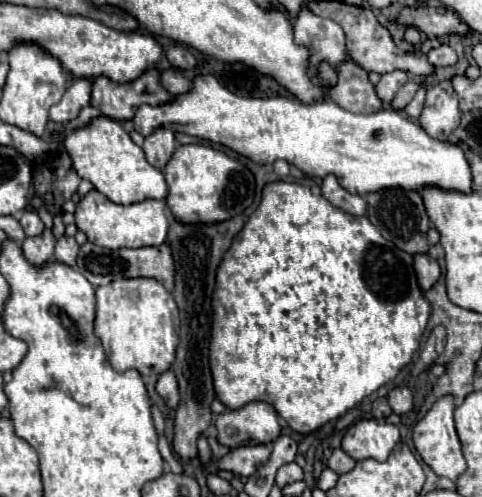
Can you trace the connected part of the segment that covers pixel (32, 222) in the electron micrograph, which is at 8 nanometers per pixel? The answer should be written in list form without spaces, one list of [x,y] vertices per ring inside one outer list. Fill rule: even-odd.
[[[23,211],[23,215],[21,215],[21,227],[23,227],[23,231],[25,231],[29,237],[41,235],[43,229],[45,229],[43,221],[39,219],[39,215],[37,215],[37,213],[31,213],[31,211]]]

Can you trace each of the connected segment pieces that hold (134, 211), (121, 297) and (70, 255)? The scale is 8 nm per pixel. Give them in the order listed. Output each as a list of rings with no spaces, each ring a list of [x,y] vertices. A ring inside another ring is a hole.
[[[97,189],[89,191],[79,203],[75,211],[75,225],[81,229],[87,239],[99,247],[107,249],[137,249],[137,247],[151,247],[163,245],[169,229],[169,221],[165,217],[165,201],[145,199],[133,205],[117,205],[101,195]]]
[[[121,279],[103,287],[95,289],[96,315],[95,335],[101,339],[103,349],[109,357],[109,363],[115,371],[147,371],[153,375],[165,373],[171,363],[175,361],[175,349],[179,343],[175,321],[173,321],[173,307],[171,307],[171,293],[165,291],[161,283],[155,283],[155,279]]]
[[[61,237],[57,243],[55,243],[55,259],[69,265],[69,267],[77,267],[77,253],[79,253],[79,245],[73,237]]]

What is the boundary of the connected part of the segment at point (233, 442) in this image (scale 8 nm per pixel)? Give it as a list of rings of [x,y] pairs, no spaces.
[[[247,403],[247,407],[225,411],[215,419],[219,443],[235,449],[241,445],[271,443],[279,437],[279,415],[269,403]]]

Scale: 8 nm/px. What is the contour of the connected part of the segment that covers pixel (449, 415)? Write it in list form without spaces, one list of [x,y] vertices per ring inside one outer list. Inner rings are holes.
[[[445,395],[441,399],[437,399],[433,403],[433,407],[427,411],[427,415],[413,427],[413,443],[417,453],[421,455],[421,459],[441,477],[449,477],[451,481],[455,481],[463,471],[465,471],[465,463],[463,463],[463,451],[461,451],[461,443],[457,437],[457,429],[455,429],[455,397],[453,395]]]

